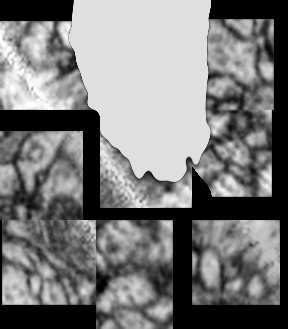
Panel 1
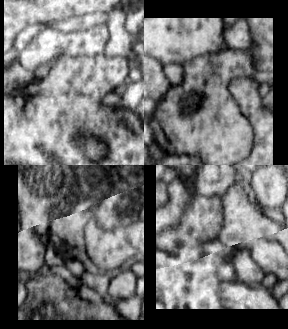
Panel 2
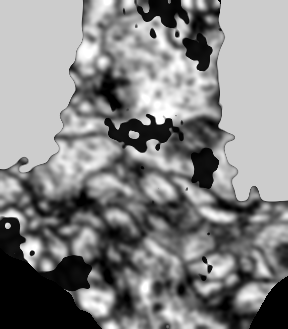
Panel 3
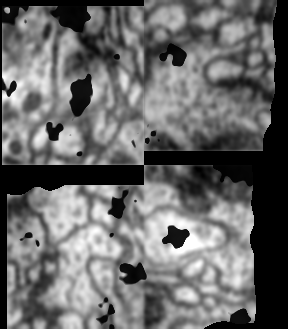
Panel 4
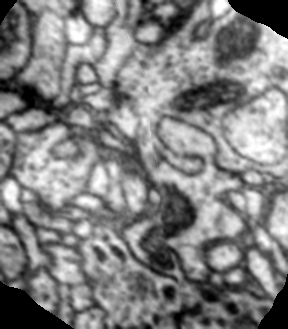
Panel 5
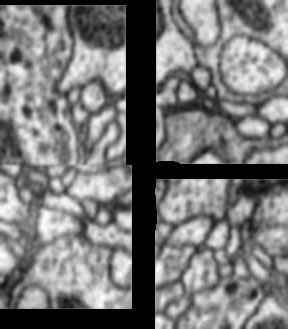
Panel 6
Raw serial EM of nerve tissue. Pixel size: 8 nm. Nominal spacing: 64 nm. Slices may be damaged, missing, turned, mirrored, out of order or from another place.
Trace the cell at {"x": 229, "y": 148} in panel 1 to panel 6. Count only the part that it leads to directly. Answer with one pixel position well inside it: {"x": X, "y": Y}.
{"x": 201, "y": 275}

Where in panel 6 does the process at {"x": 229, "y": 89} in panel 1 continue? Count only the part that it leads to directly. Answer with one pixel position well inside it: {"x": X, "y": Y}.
{"x": 93, "y": 98}

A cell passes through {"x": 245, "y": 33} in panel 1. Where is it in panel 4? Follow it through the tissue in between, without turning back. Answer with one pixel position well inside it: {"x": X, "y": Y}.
{"x": 95, "y": 16}

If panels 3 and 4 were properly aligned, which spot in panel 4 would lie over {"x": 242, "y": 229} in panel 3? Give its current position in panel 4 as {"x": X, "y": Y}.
{"x": 124, "y": 98}

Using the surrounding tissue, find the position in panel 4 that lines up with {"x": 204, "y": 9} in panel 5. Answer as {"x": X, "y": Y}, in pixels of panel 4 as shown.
{"x": 257, "y": 108}

